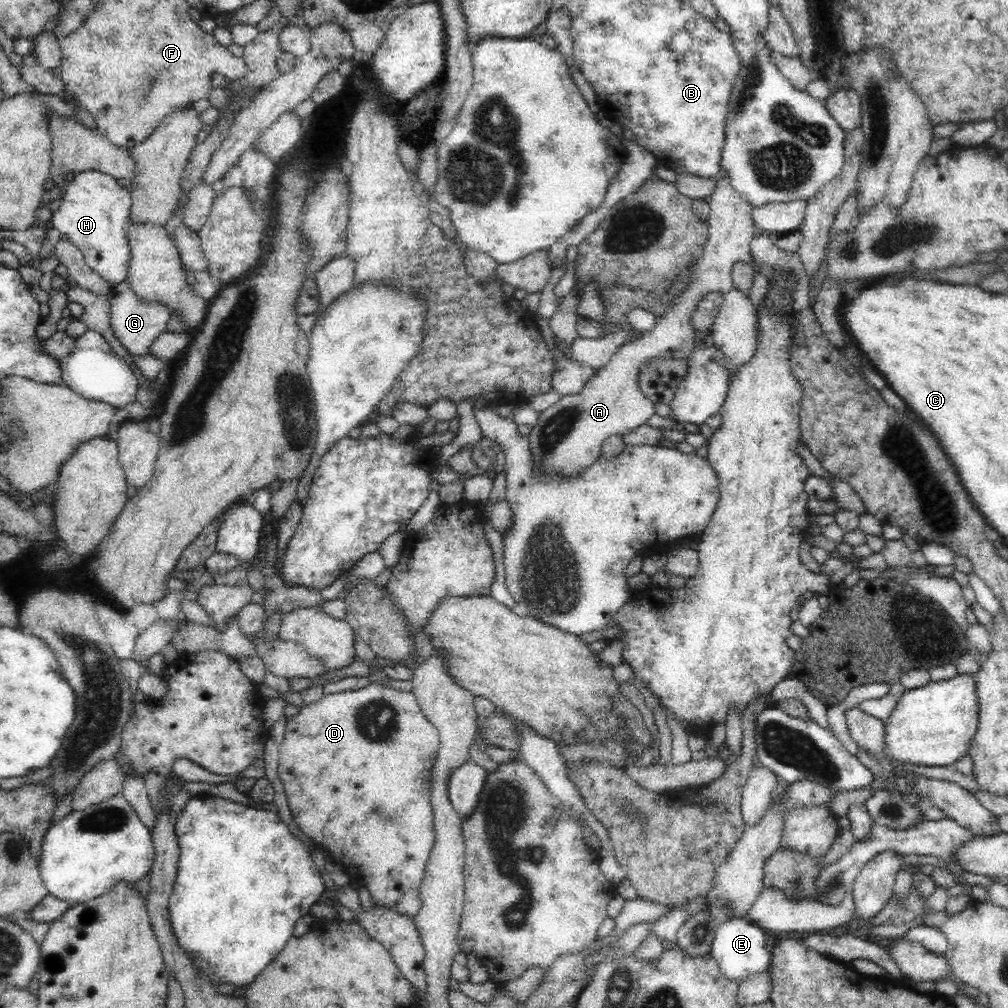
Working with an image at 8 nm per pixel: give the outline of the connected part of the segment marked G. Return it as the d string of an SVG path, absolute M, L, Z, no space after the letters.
M128 282L120 283L112 291L110 322L113 333L131 354L140 356L148 354L150 345L166 330L172 310L159 302L152 302L152 304L142 302Z

